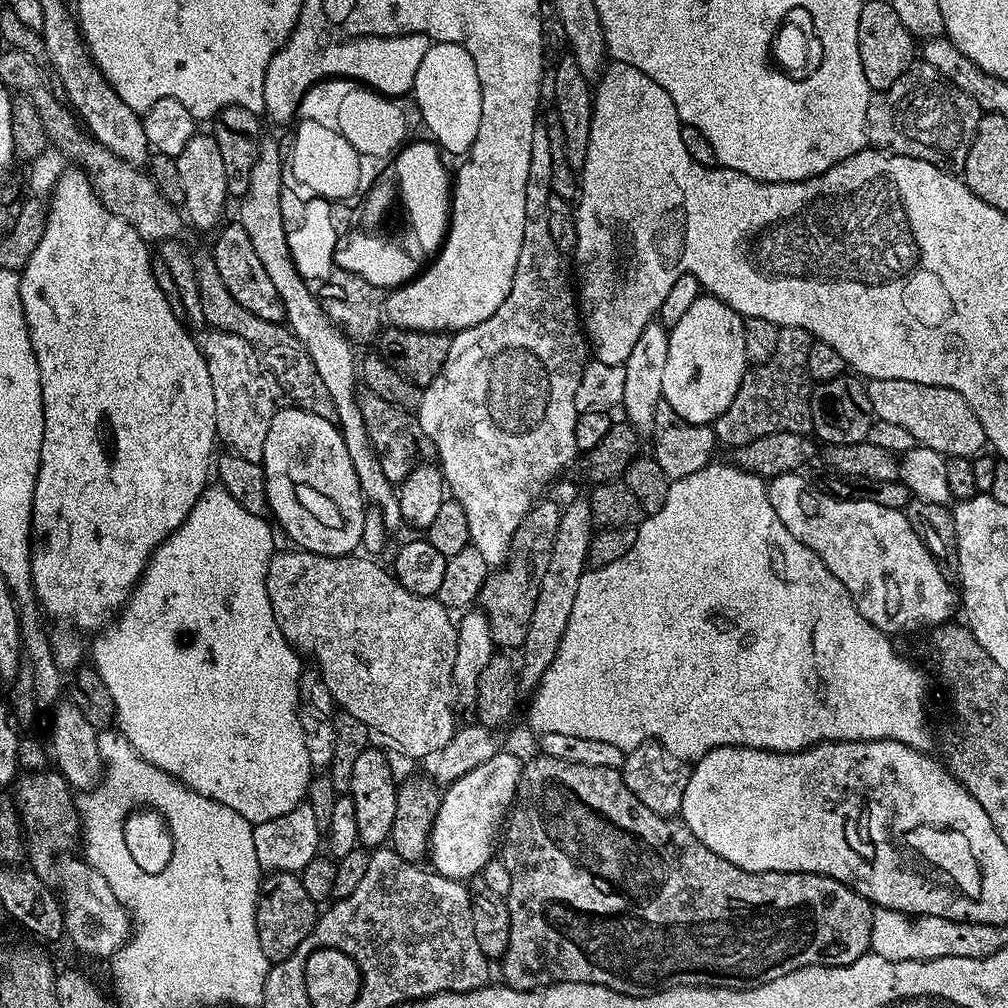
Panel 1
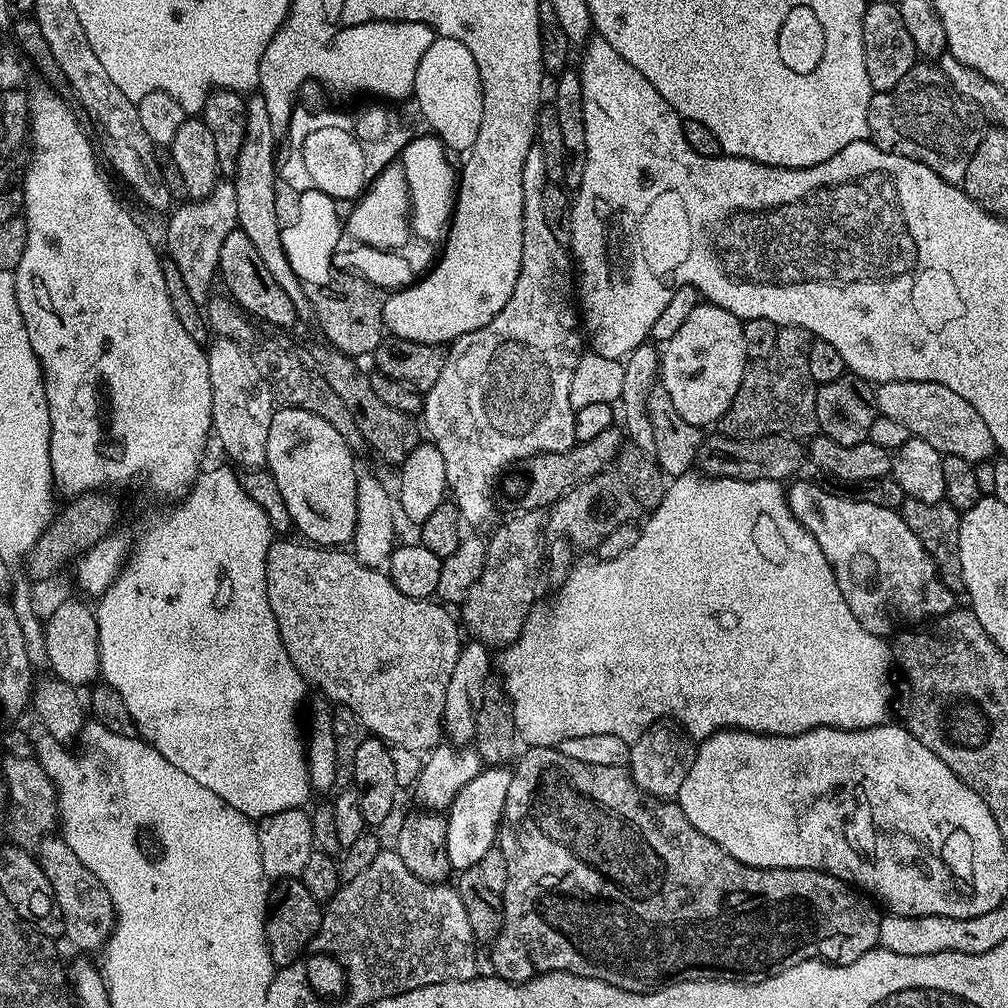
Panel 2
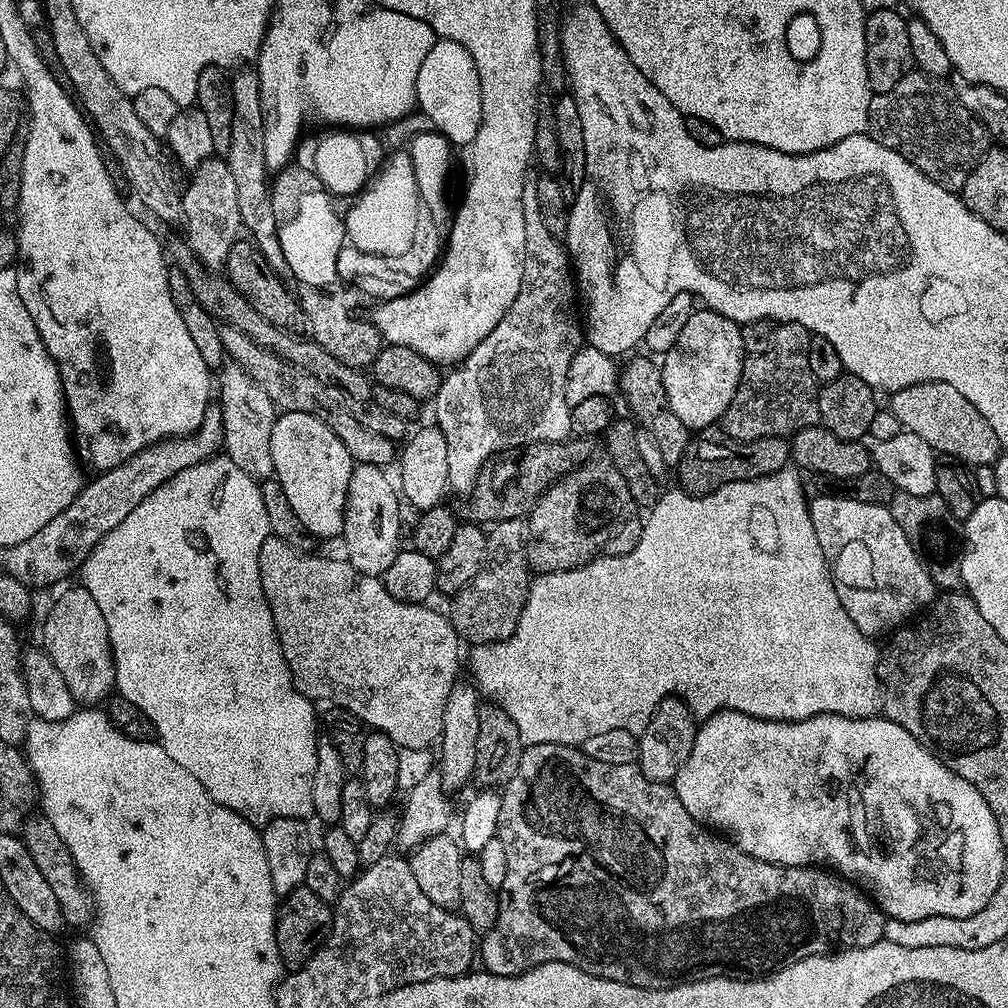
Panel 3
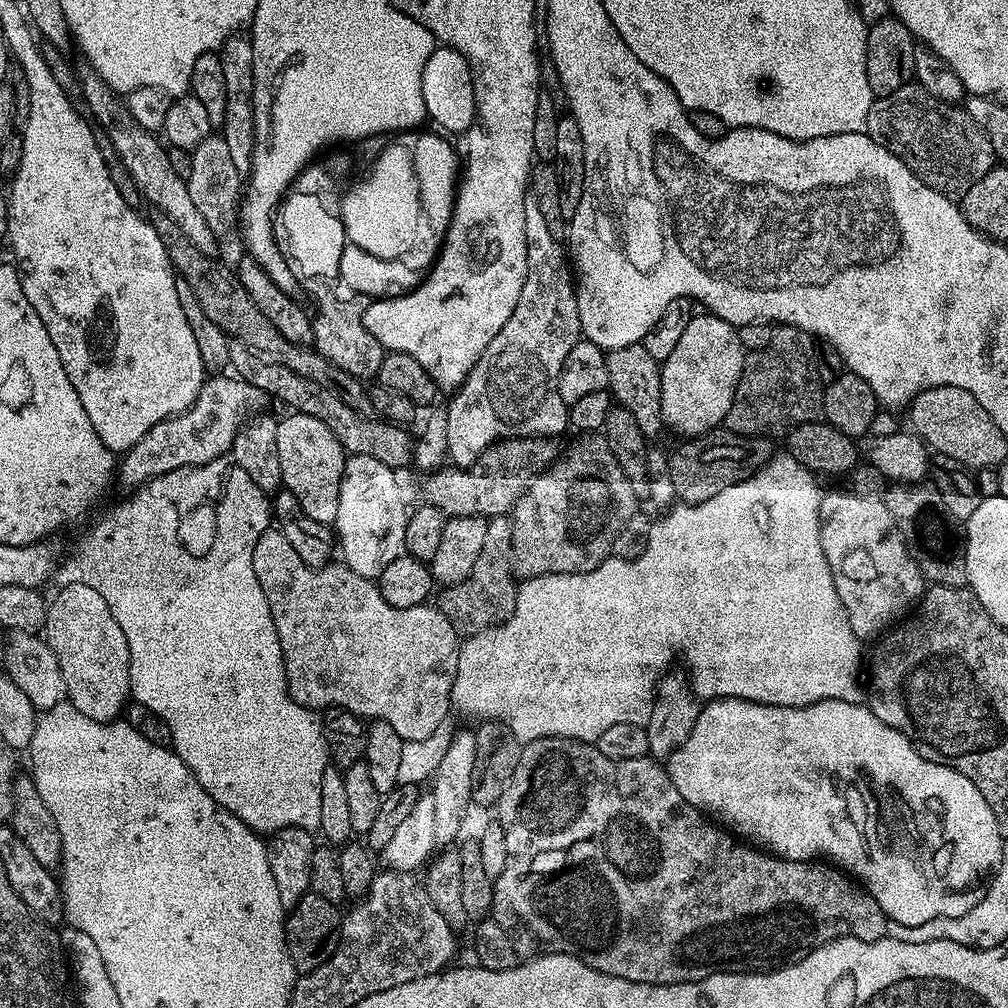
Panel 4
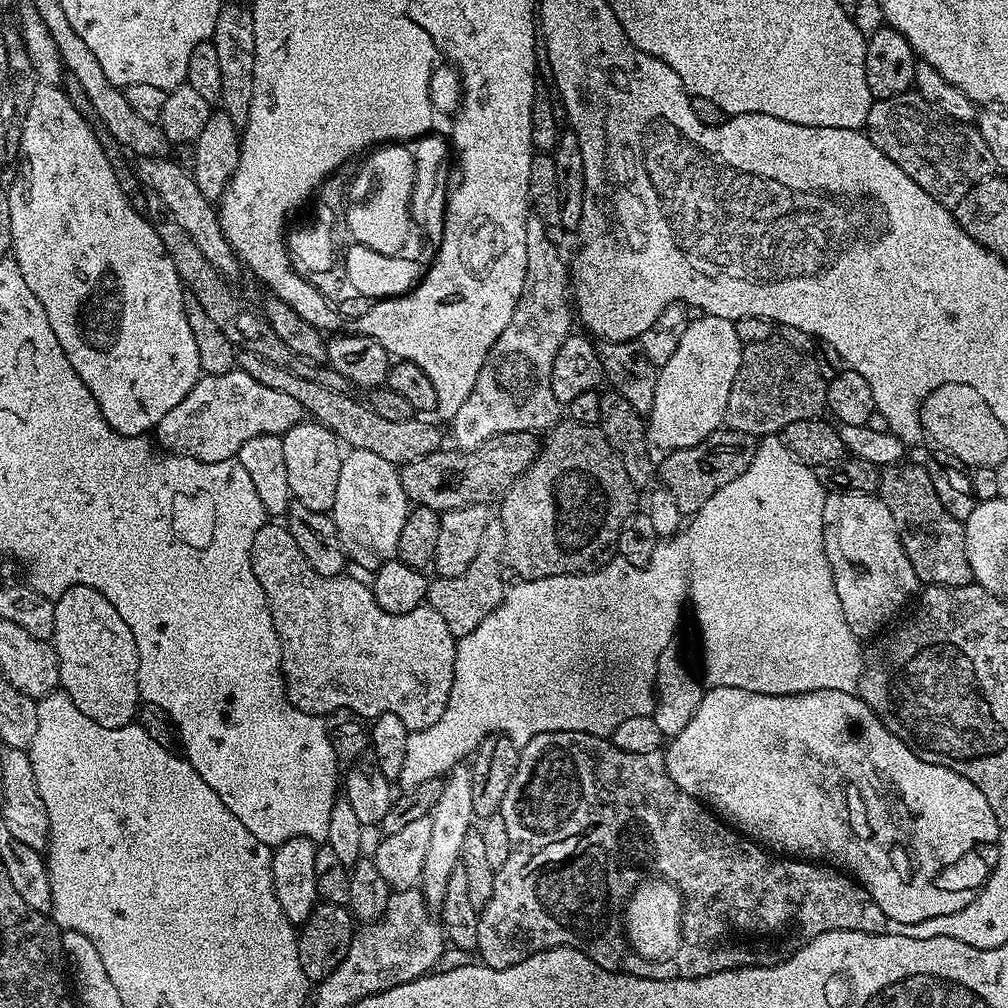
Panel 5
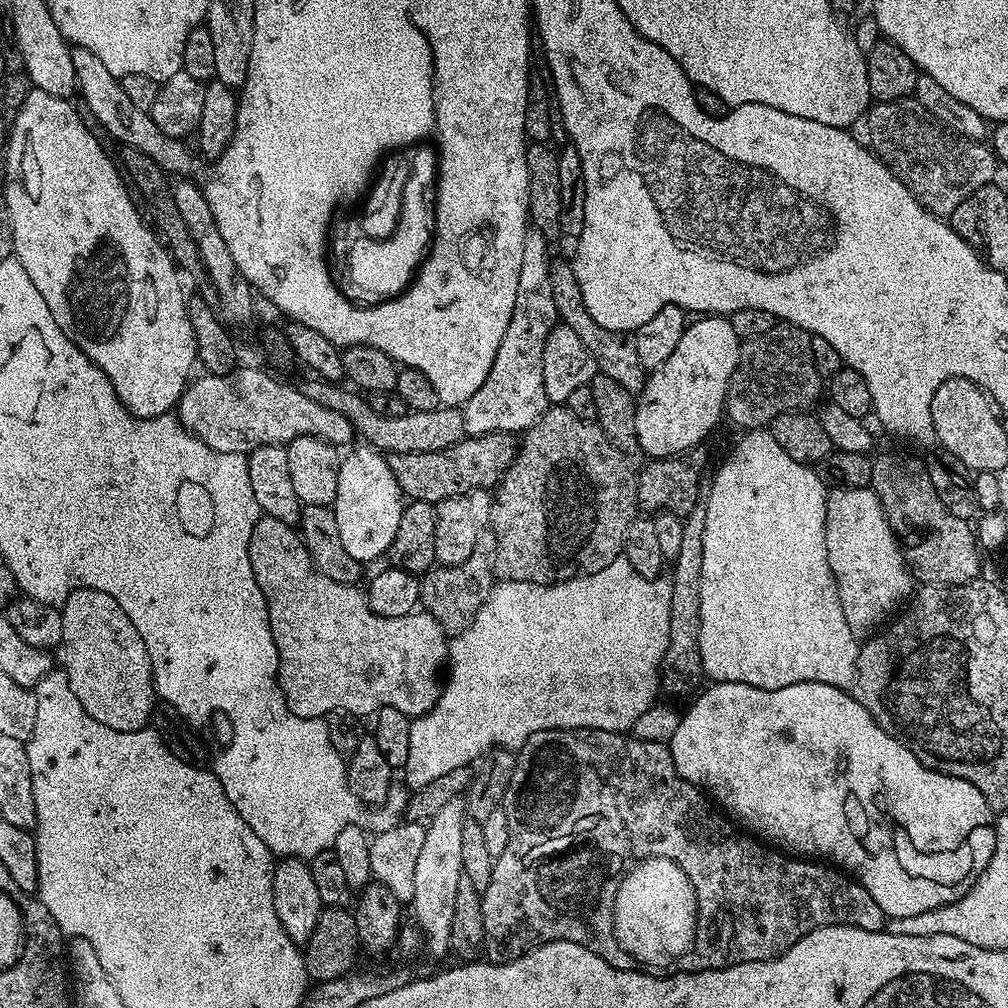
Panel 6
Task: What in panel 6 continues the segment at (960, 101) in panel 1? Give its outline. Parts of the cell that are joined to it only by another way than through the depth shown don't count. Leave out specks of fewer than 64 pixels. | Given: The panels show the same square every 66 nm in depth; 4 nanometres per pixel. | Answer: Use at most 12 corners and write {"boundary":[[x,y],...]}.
{"boundary":[[914,98],[873,103],[871,151],[936,216],[997,179],[987,143]]}

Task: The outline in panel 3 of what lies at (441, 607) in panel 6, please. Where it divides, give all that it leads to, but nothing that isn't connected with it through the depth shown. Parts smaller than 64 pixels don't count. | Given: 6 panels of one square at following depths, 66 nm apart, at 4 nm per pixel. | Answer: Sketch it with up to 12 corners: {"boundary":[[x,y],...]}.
{"boundary":[[520,520],[486,532],[480,573],[451,597],[461,641],[518,626],[530,583]]}

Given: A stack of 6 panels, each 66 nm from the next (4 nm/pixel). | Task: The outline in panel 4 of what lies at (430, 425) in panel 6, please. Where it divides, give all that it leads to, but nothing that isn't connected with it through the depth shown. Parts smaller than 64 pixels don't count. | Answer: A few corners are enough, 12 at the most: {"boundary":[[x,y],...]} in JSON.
{"boundary":[[229,339],[231,371],[318,418],[345,453],[401,470],[413,437]]}

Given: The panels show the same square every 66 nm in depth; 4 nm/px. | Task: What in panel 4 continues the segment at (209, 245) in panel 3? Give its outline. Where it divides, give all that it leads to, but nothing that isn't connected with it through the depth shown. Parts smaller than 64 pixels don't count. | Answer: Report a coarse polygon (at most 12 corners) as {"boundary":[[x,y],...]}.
{"boundary":[[223,135],[191,149],[190,202],[212,235],[238,224],[242,177]]}

